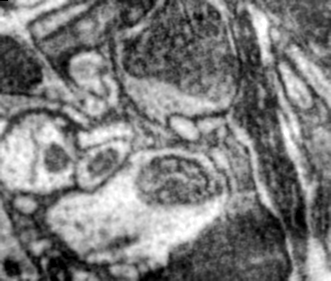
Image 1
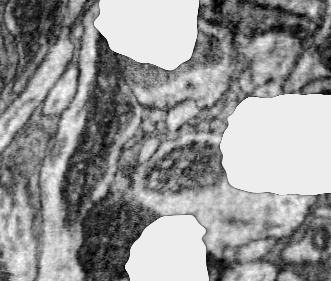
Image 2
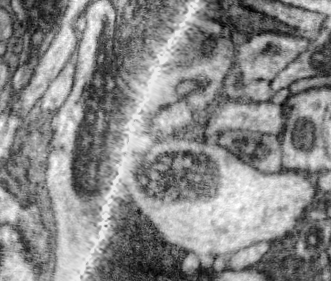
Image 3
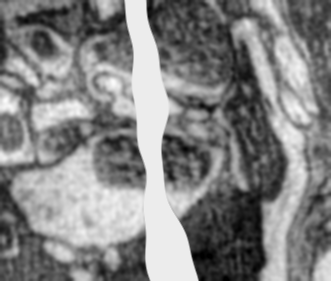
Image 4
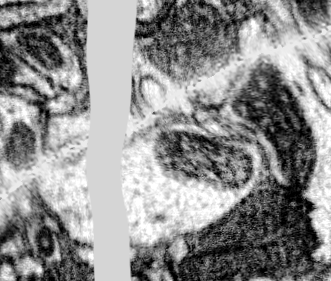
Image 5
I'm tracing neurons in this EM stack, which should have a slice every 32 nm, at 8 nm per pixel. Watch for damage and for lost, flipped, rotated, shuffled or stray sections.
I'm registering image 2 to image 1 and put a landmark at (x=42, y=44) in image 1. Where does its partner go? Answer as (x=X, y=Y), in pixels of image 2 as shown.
(x=314, y=24)

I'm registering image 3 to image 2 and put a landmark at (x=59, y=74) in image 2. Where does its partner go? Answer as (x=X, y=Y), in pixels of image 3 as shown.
(x=60, y=65)

